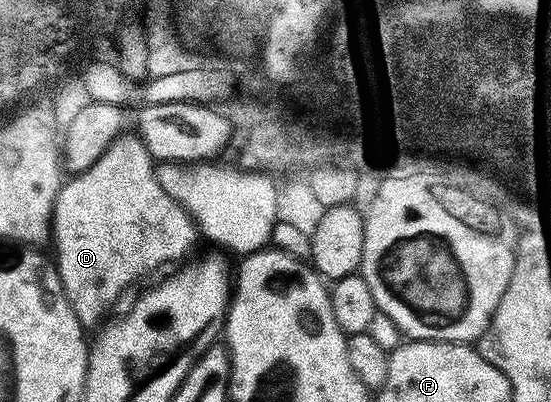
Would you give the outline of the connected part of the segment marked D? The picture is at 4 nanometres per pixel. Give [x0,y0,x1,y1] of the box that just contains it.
[52,135,194,327]

